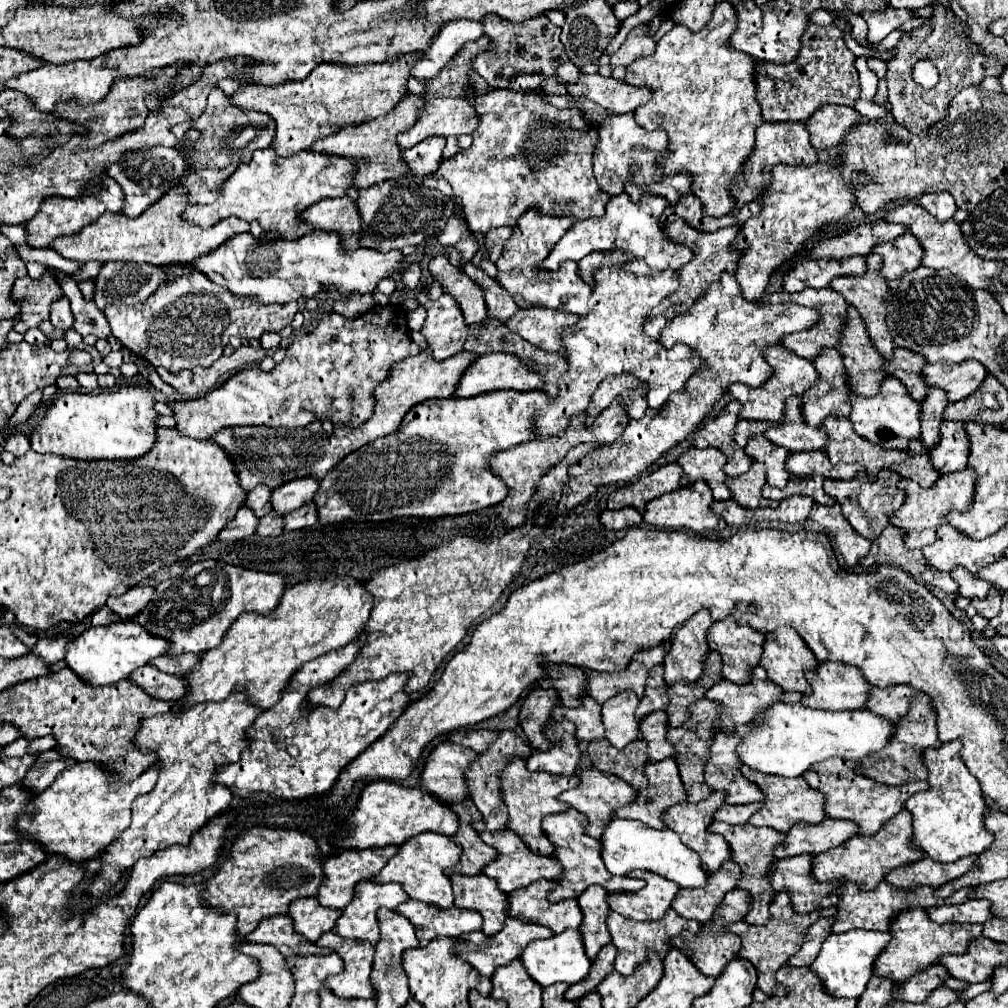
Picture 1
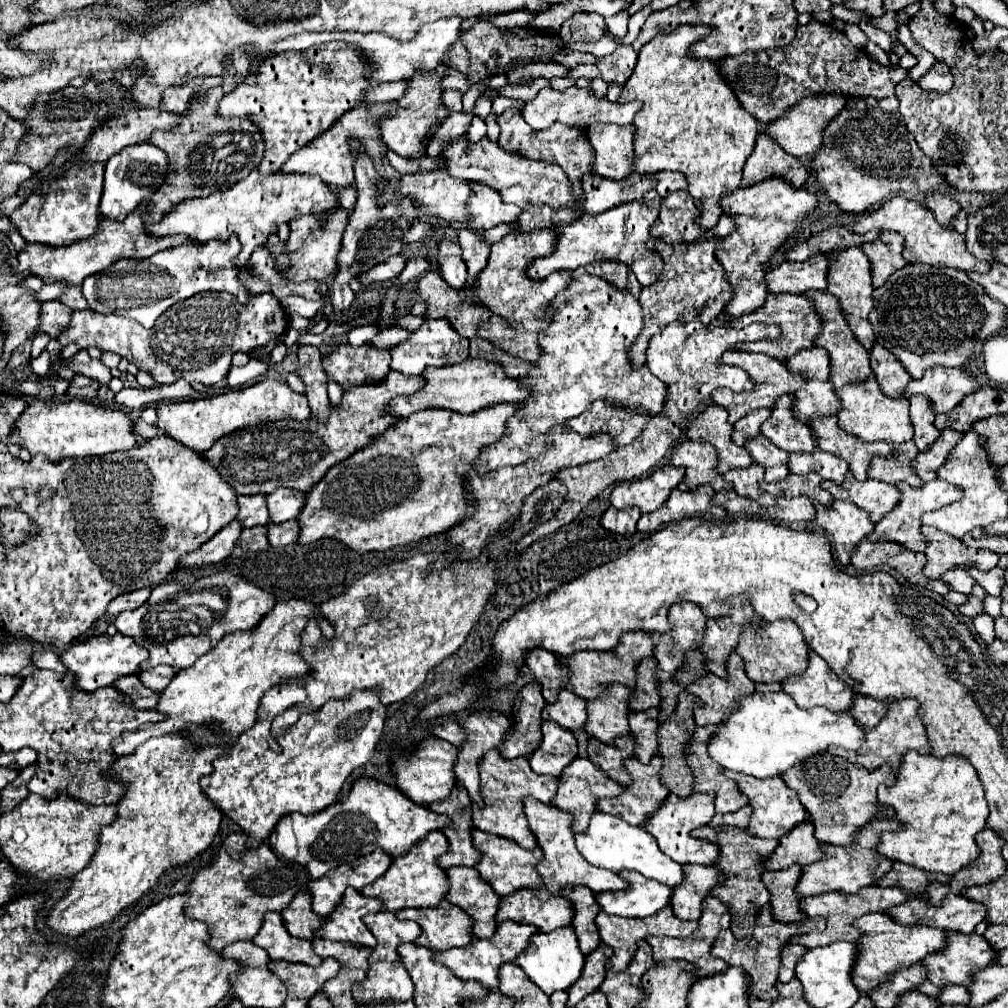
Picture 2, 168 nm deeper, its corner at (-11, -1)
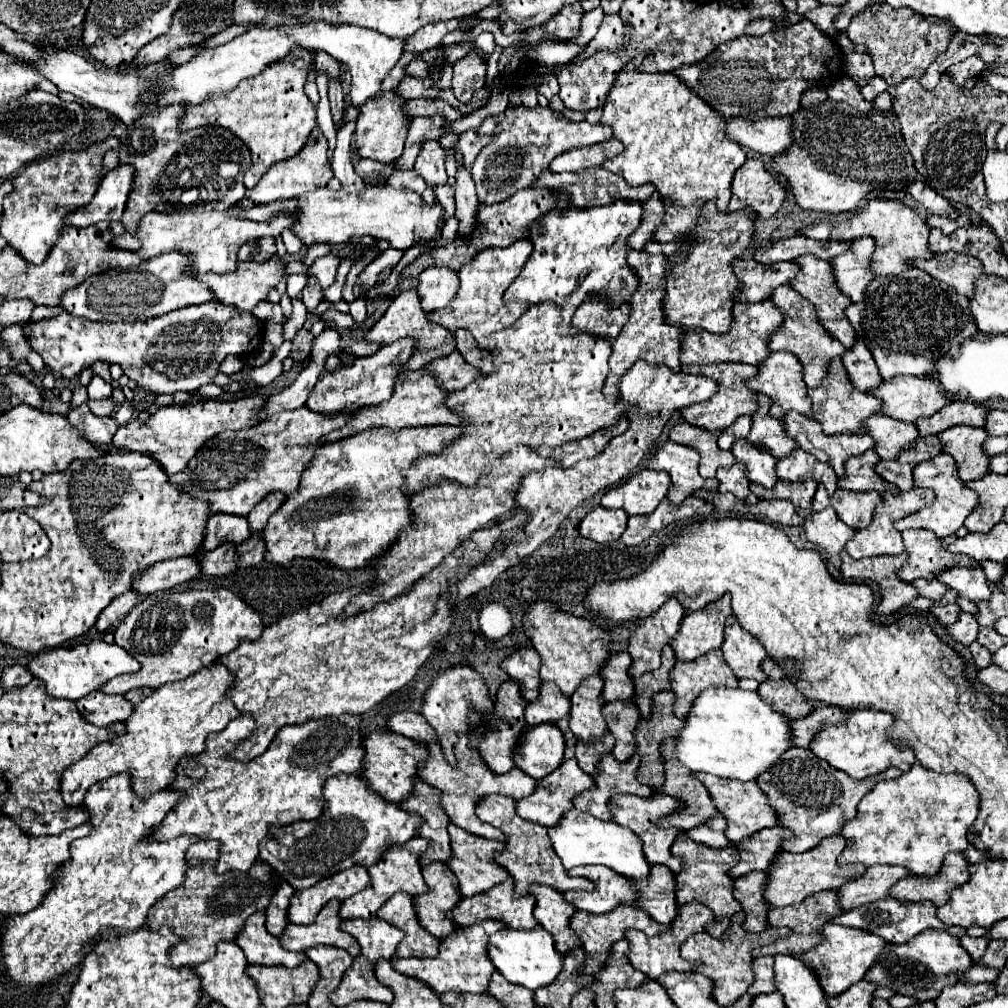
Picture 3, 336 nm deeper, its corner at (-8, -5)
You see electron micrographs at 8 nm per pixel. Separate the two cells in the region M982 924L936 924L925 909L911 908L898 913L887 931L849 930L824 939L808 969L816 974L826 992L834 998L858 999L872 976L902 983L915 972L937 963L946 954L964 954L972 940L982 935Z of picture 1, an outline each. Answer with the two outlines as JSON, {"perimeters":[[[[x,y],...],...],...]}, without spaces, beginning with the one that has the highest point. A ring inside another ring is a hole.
{"perimeters":[[[[911,908],[898,913],[889,929],[890,942],[873,965],[873,976],[888,978],[902,983],[915,972],[937,963],[938,958],[946,954],[964,954],[972,940],[982,935],[982,924],[936,924],[930,920],[925,909]]],[[[849,930],[842,934],[831,934],[824,939],[814,962],[808,969],[816,974],[826,992],[834,998],[858,999],[866,989],[867,980],[873,976],[873,965],[890,942],[888,931]]]]}

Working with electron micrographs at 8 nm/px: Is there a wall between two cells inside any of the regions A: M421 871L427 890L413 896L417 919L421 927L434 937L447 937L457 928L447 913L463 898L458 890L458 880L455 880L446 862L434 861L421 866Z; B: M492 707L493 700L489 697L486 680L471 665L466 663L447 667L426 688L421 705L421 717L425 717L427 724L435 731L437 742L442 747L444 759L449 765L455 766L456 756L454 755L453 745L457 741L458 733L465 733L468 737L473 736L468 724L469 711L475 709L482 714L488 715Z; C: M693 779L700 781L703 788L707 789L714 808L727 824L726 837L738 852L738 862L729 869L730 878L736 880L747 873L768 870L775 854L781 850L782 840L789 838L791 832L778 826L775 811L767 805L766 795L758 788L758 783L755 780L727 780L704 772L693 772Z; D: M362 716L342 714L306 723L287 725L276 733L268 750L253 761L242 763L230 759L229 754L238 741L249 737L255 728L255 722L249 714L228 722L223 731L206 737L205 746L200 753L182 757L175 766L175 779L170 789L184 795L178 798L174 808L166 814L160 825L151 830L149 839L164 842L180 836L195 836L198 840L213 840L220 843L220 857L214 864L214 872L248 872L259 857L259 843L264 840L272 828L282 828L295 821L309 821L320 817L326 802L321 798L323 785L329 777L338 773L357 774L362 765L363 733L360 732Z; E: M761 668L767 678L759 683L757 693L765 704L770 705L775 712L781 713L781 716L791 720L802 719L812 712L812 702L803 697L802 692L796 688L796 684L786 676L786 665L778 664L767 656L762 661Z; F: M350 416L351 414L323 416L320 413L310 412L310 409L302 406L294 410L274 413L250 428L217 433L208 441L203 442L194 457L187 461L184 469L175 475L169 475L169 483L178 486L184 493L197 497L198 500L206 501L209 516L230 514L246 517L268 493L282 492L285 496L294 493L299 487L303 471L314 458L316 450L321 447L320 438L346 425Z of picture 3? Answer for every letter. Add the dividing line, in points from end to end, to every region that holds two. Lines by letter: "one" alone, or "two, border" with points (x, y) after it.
A: one
B: one
C: two, border (777, 826), (764, 827), (738, 842), (732, 843)
D: one
E: one
F: one

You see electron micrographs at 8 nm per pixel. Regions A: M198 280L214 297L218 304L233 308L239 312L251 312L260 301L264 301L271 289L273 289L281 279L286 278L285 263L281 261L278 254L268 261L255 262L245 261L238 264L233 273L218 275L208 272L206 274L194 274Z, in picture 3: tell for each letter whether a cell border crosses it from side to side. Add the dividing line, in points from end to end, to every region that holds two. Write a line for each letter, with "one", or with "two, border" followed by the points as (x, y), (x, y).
A: one

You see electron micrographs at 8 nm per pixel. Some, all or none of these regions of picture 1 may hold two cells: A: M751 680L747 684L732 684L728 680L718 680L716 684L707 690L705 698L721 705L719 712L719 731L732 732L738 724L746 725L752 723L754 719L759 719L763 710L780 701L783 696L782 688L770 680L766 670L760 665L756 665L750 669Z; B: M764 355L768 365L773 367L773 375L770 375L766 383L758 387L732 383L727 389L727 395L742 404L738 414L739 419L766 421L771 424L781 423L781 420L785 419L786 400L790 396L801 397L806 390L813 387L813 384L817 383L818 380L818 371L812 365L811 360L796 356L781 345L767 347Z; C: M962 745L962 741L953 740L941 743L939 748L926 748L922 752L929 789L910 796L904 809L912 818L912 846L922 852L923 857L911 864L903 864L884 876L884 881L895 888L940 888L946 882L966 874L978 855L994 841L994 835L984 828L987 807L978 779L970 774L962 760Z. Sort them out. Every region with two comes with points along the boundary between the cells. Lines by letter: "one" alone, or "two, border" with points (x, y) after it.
A: one
B: one
C: two, border (977, 855), (966, 855), (963, 858), (947, 863), (923, 857)

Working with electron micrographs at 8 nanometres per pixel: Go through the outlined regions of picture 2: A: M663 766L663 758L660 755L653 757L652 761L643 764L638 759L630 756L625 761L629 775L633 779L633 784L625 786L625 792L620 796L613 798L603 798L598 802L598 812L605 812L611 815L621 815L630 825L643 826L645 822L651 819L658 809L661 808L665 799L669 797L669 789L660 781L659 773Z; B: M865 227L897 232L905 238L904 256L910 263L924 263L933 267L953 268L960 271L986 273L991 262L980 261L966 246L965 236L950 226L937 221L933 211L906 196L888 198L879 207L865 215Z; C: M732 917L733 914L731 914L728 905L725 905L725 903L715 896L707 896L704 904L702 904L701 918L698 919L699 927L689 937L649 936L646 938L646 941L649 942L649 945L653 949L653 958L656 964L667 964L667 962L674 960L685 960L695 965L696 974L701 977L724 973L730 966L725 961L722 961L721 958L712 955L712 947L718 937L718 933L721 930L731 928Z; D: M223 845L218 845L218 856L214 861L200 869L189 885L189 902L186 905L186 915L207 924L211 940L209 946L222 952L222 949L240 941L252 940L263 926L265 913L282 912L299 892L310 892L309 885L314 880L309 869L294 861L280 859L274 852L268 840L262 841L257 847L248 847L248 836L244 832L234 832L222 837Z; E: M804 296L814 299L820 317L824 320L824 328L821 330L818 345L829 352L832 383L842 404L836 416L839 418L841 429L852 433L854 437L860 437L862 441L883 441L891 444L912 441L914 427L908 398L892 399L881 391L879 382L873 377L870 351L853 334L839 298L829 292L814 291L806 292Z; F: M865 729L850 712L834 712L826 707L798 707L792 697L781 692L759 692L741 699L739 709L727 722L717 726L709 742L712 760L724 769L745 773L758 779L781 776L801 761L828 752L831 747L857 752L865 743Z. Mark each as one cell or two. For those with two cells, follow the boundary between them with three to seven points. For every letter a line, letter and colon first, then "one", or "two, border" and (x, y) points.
A: one
B: one
C: one
D: one
E: two, border (872, 377), (864, 383), (846, 384), (836, 390)
F: one

